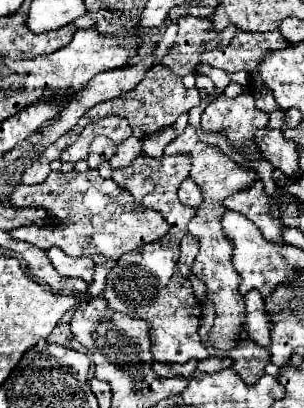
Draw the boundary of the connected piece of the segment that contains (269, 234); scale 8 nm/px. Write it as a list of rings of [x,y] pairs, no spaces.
[[[257,180],[253,186],[249,186],[241,192],[235,192],[233,196],[229,196],[225,200],[225,206],[229,210],[241,212],[251,222],[255,222],[255,226],[261,230],[261,234],[269,242],[283,242],[281,240],[281,226],[283,224],[279,220],[271,218],[271,214],[269,214],[271,198],[265,194],[261,180]]]

